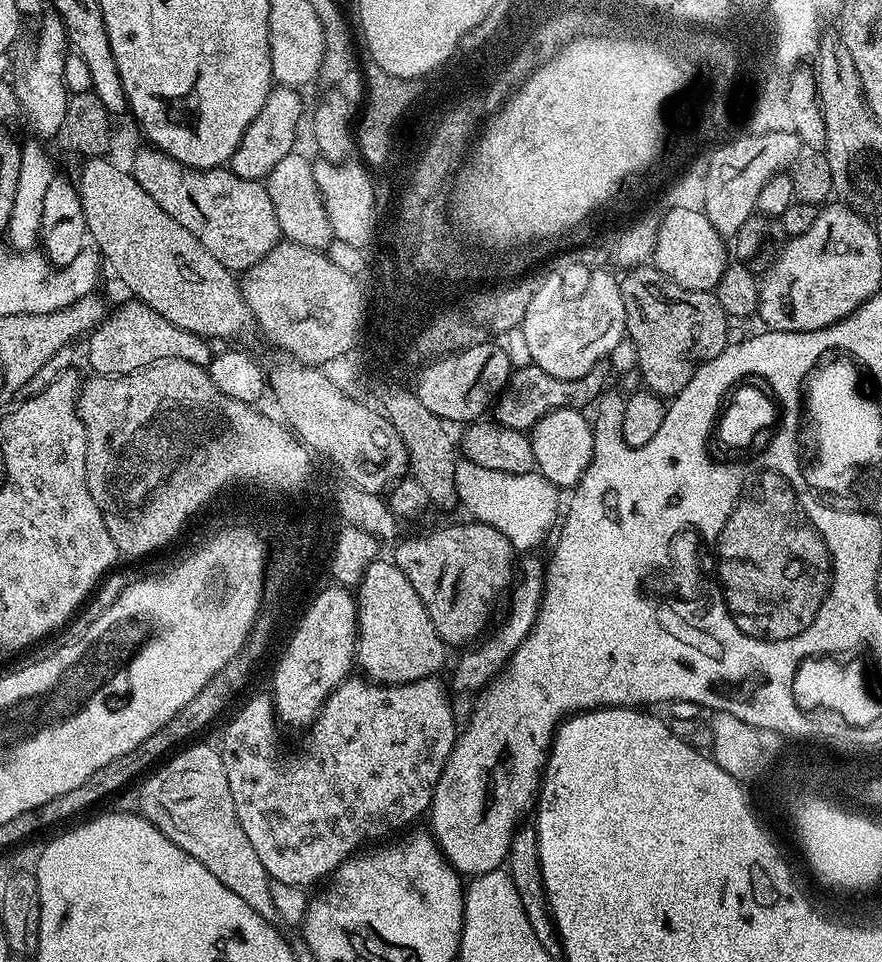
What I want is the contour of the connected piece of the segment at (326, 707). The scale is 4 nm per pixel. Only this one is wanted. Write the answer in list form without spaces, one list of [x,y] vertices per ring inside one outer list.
[[[349,678],[343,680],[342,683],[337,686],[334,691],[332,691],[328,697],[325,698],[323,706],[320,707],[320,712],[316,715],[315,720],[312,721],[310,727],[307,729],[306,735],[308,735],[308,745],[305,746],[304,752],[296,752],[293,756],[283,756],[280,753],[280,732],[276,729],[276,724],[278,725],[278,717],[276,715],[276,706],[272,702],[271,695],[264,694],[264,696],[252,696],[244,705],[240,708],[240,713],[229,722],[228,725],[224,728],[224,737],[221,738],[220,743],[218,743],[218,749],[220,751],[220,756],[222,760],[222,765],[226,770],[226,779],[229,782],[231,797],[234,800],[234,809],[237,810],[238,822],[241,823],[242,829],[245,830],[246,836],[250,840],[250,845],[254,846],[254,851],[258,854],[258,859],[262,862],[262,866],[265,867],[265,870],[268,876],[271,877],[275,883],[278,884],[295,884],[297,886],[309,886],[308,884],[319,885],[321,881],[325,878],[331,877],[332,873],[335,872],[338,865],[343,862],[343,860],[348,859],[349,856],[359,853],[361,849],[365,847],[364,844],[367,840],[376,840],[379,836],[388,836],[391,832],[396,832],[399,828],[407,829],[409,826],[407,824],[412,824],[420,815],[427,813],[432,807],[432,795],[434,790],[438,786],[438,778],[442,774],[442,770],[446,766],[446,762],[450,758],[452,753],[452,748],[456,745],[456,738],[458,735],[458,723],[456,724],[456,716],[452,713],[452,704],[448,701],[448,692],[449,689],[439,684],[439,679],[429,678],[426,680],[414,680],[409,684],[378,684],[367,678],[359,678],[360,680],[355,680],[355,678]]]

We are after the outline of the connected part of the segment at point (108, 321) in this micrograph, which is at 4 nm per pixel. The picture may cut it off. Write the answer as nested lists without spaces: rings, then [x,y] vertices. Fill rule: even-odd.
[[[129,299],[129,304],[107,313],[104,321],[87,337],[88,364],[91,371],[103,376],[127,376],[129,372],[144,368],[159,360],[182,358],[186,362],[194,362],[208,366],[214,352],[208,349],[209,341],[203,336],[196,336],[190,330],[182,330],[174,326],[162,314],[158,314],[150,306],[139,300]]]

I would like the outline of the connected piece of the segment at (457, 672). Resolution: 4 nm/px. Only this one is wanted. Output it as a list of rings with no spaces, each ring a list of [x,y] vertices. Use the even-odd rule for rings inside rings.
[[[532,554],[525,555],[519,561],[518,575],[510,588],[512,597],[508,600],[508,613],[505,614],[504,621],[492,633],[489,631],[475,645],[477,648],[473,652],[464,652],[457,658],[456,665],[452,668],[453,685],[451,684],[451,687],[453,689],[456,687],[460,692],[473,691],[472,693],[475,693],[477,690],[491,684],[492,679],[504,671],[505,666],[508,665],[508,659],[514,654],[514,650],[518,650],[518,646],[528,637],[530,630],[536,624],[536,619],[540,613],[540,603],[544,597],[545,571],[545,561],[543,559],[535,560]]]

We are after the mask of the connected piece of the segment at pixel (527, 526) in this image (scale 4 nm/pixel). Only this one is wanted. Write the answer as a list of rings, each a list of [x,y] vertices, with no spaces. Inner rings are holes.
[[[460,458],[456,462],[454,480],[459,503],[468,507],[468,516],[473,521],[486,523],[495,530],[500,530],[517,553],[527,553],[535,544],[542,543],[544,535],[551,530],[552,523],[553,528],[557,523],[556,507],[560,504],[556,497],[558,489],[538,470],[526,474],[502,474],[502,470],[486,470],[486,466],[478,466]]]

